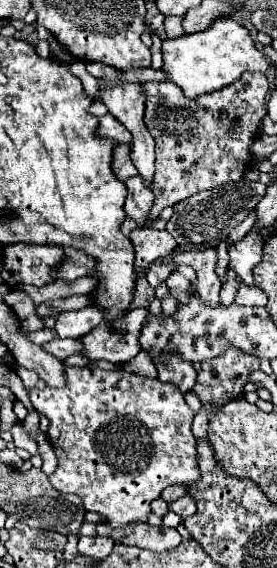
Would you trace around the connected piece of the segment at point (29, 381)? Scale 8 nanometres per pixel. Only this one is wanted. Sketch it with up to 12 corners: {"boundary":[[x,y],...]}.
{"boundary":[[17,365],[17,375],[21,377],[25,389],[33,389],[37,383],[35,371]]}

